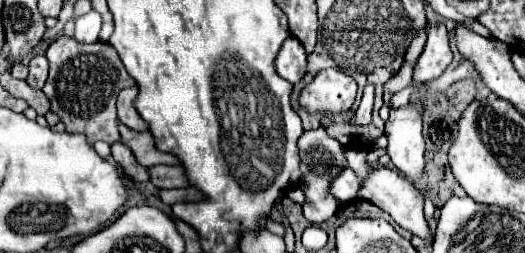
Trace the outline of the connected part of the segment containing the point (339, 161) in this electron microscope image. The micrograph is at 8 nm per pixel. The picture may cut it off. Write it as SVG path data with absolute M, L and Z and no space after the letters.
M324 128L304 132L300 136L300 140L298 140L298 146L300 146L300 152L302 152L302 174L304 174L300 188L306 194L304 216L312 224L322 224L328 218L332 218L336 214L336 210L338 210L336 200L332 200L332 196L326 196L326 188L330 188L330 180L334 178L334 172L338 172L338 168L346 166L344 148L334 138L326 136Z

